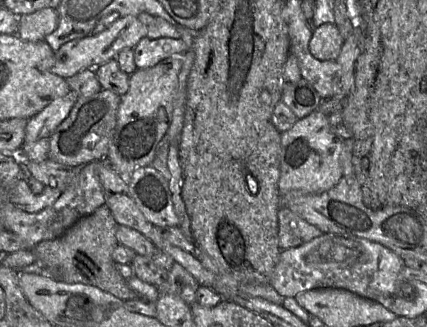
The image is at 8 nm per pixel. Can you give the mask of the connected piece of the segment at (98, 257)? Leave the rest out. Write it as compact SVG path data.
M103 204L92 214L81 218L61 237L40 242L33 248L39 266L49 272L56 281L67 284L86 284L94 286L114 297L126 302L138 297L116 269L112 253L118 242L118 228L111 211Z

